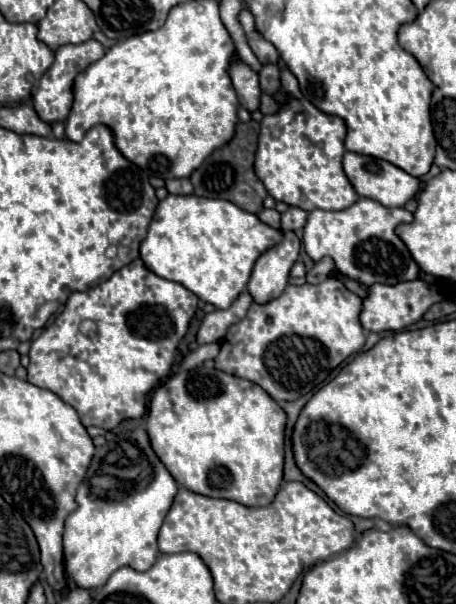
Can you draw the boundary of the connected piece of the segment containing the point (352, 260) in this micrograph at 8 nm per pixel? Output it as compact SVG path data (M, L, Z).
M361 197L343 211L313 209L307 217L303 245L313 261L331 257L343 275L363 281L363 285L409 281L419 277L419 267L411 259L405 243L395 235L395 227L411 219L413 215L407 209L389 209L373 199Z

